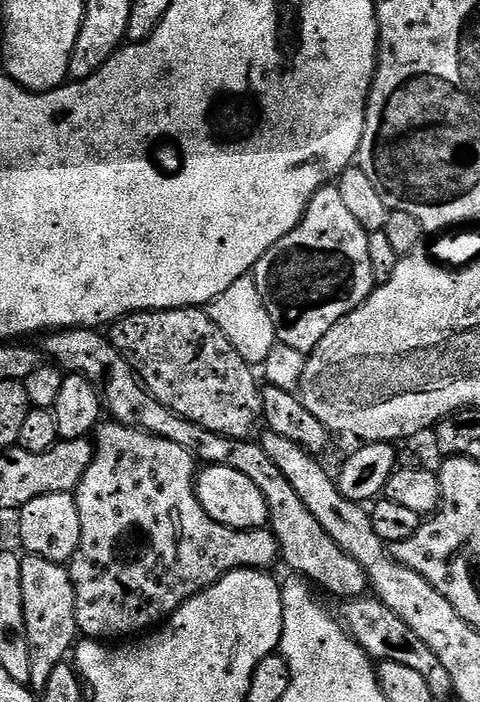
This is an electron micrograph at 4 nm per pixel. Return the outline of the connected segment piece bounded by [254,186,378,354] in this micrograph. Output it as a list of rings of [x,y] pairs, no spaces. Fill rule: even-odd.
[[[325,186],[319,188],[310,198],[308,209],[303,218],[266,254],[257,262],[254,269],[258,294],[262,294],[262,302],[266,302],[266,310],[270,310],[270,318],[276,327],[276,339],[279,343],[290,346],[302,353],[313,352],[326,338],[330,326],[346,314],[350,314],[360,304],[368,301],[372,289],[377,287],[378,281],[372,263],[370,262],[370,233],[354,219],[354,214],[346,206],[339,187]]]

